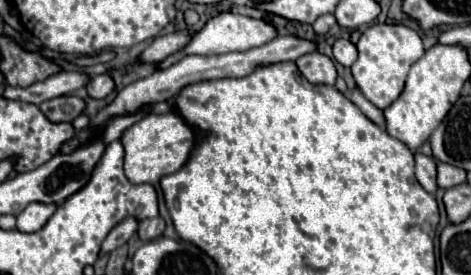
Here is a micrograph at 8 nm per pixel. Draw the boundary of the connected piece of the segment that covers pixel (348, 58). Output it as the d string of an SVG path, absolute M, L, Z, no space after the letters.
M336 39L332 49L334 49L334 59L344 67L350 67L358 59L358 49L348 39Z

